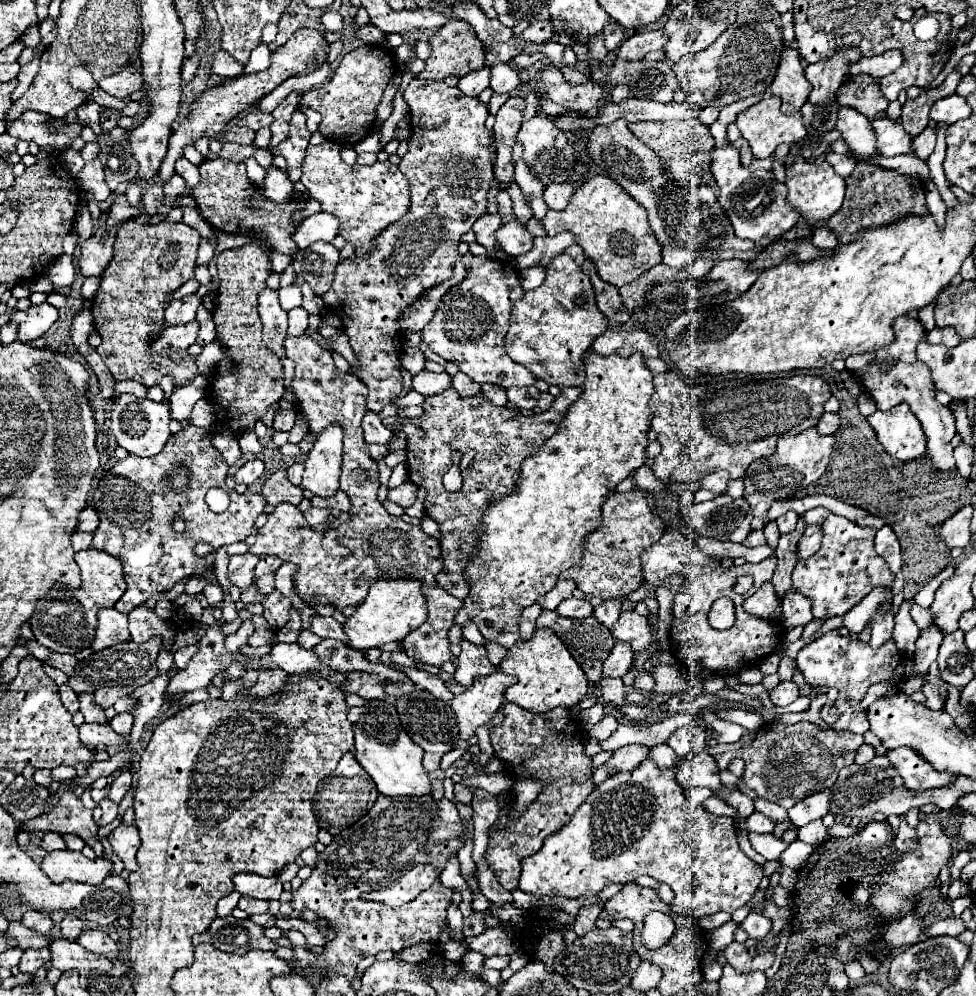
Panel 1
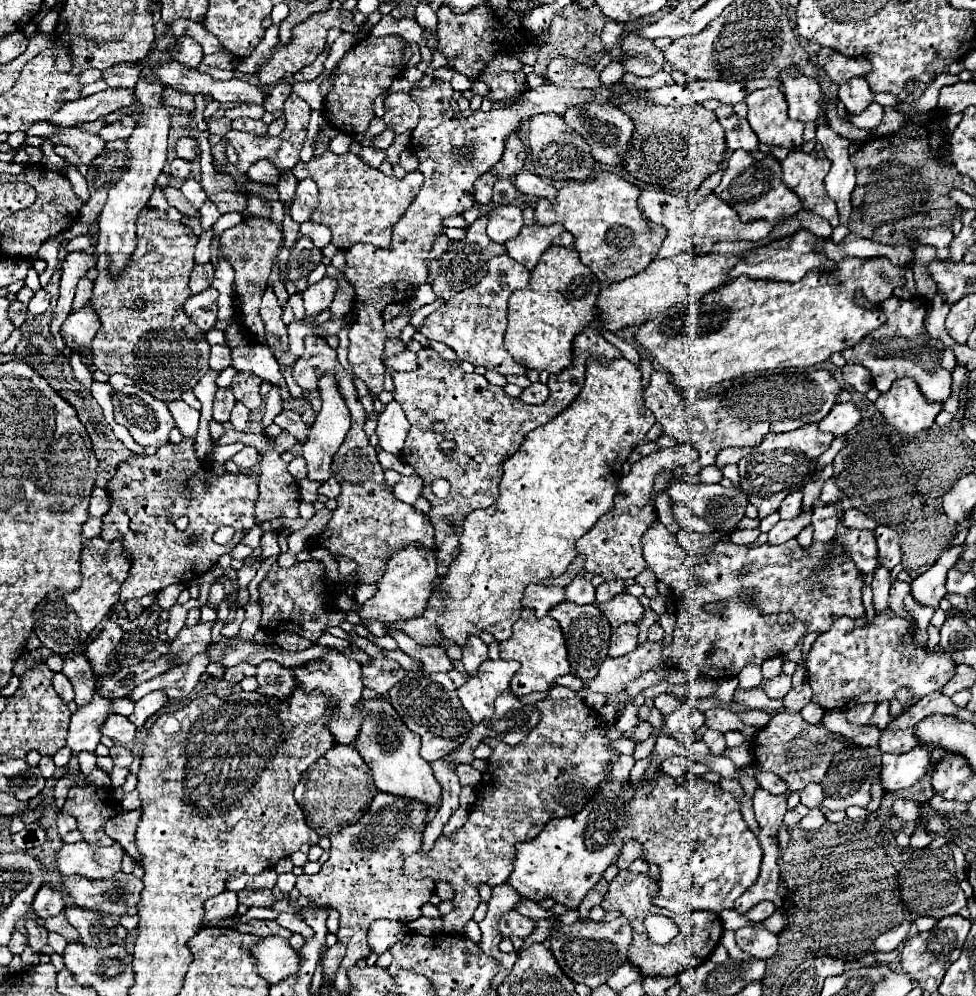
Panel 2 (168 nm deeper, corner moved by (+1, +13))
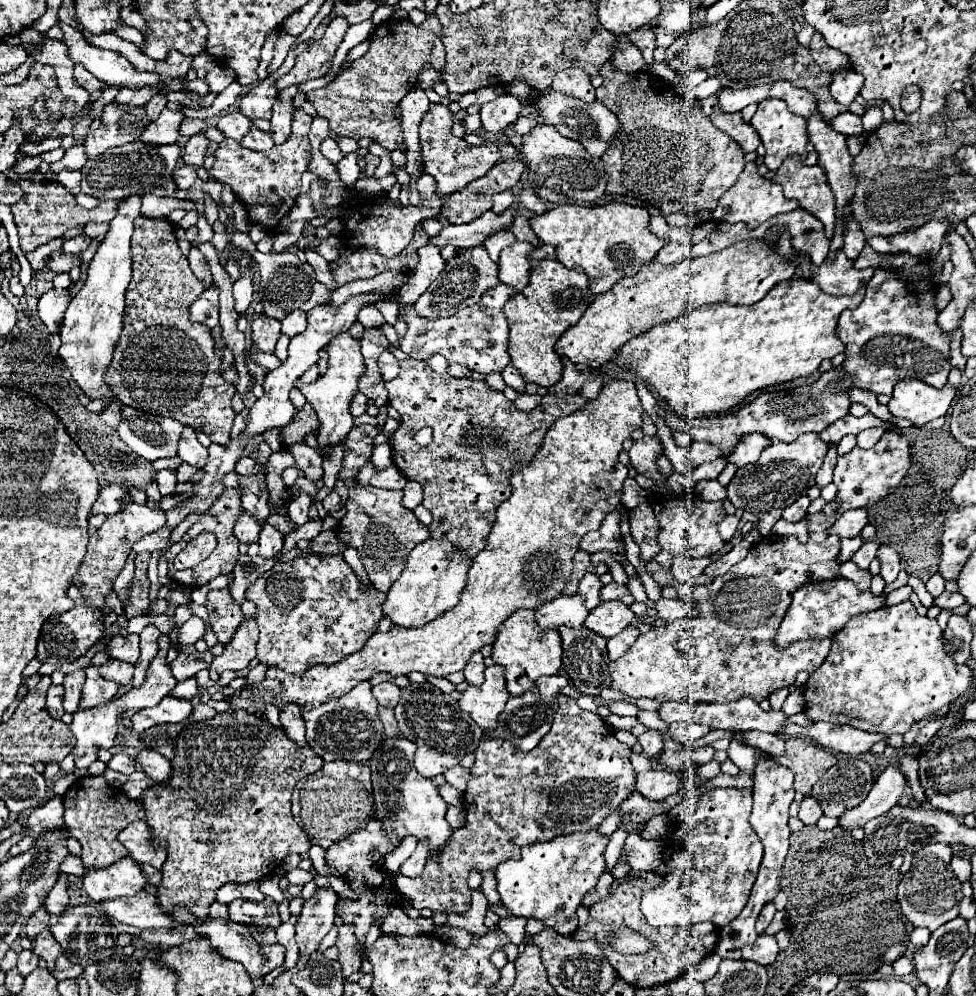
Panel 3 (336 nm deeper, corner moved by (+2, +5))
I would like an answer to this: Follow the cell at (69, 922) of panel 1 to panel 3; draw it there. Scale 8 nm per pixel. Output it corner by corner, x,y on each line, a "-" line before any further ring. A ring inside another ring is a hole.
44,928
44,930
38,934
36,942
34,942
34,952
36,952
40,958
44,958
48,964
54,964
54,960
56,960
64,950
62,950
62,946
56,942
56,938
52,936
50,928

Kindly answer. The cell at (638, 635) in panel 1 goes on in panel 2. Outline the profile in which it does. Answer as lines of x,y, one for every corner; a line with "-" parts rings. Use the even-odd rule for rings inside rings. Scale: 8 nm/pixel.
621,592
617,594
615,598
603,602
597,606
605,618
609,620
609,624
615,628
619,624
625,624
625,622
639,622
641,616
643,616
643,606
639,604
639,600
627,592

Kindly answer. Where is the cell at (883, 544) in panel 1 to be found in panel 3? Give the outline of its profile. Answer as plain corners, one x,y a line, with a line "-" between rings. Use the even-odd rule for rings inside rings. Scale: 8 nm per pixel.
880,544
876,558
880,560
880,576
890,584
896,580
898,572
900,572
900,558
896,554
896,550
892,546

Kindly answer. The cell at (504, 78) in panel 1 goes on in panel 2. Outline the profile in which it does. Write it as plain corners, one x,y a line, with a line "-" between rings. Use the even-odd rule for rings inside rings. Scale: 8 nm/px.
511,72
503,74
483,74
483,82
491,88
491,94
487,96
493,102
503,102
503,100
515,100
521,92
525,92
525,86
517,86
515,76

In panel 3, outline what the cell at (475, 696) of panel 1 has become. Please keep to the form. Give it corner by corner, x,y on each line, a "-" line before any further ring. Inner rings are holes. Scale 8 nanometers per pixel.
494,664
486,668
480,686
470,686
462,692
458,704
482,730
494,730
498,726
498,714
504,710
508,698
504,668

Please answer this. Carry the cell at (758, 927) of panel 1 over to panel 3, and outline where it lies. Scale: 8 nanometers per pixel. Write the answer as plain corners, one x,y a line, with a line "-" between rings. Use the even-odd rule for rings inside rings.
772,902
762,908
762,912
760,912
760,916
758,916
758,922
756,922
756,932
758,932
758,934
762,934
762,932
766,930
766,926
772,922
774,912
776,912
776,908
774,908

